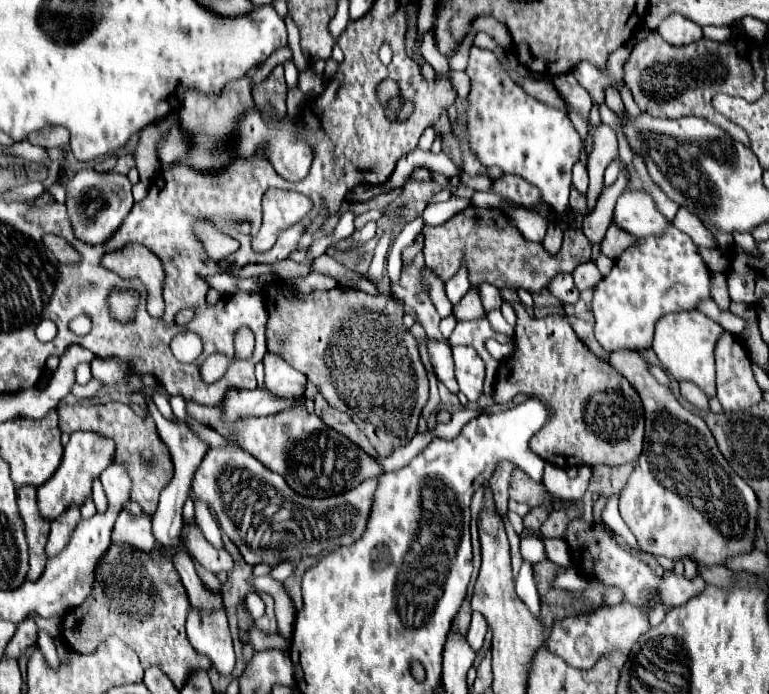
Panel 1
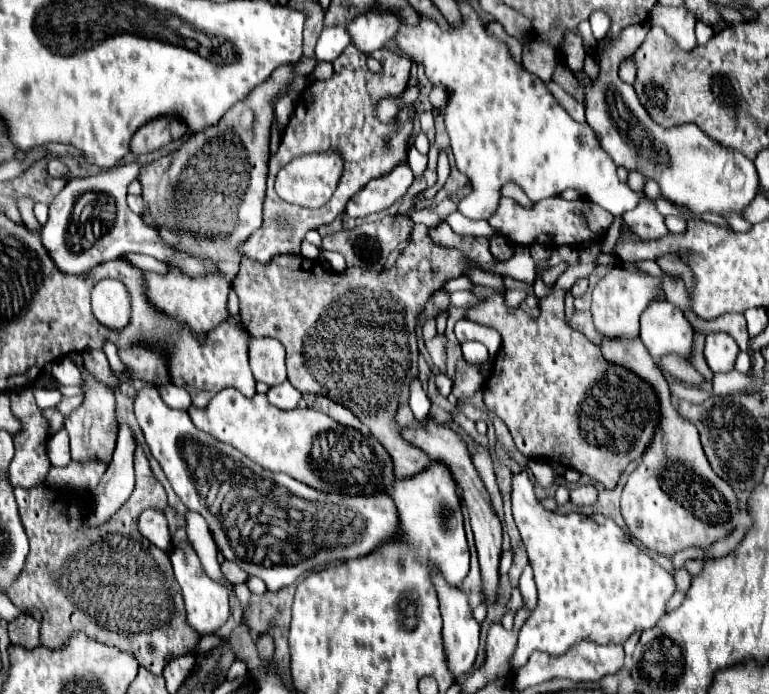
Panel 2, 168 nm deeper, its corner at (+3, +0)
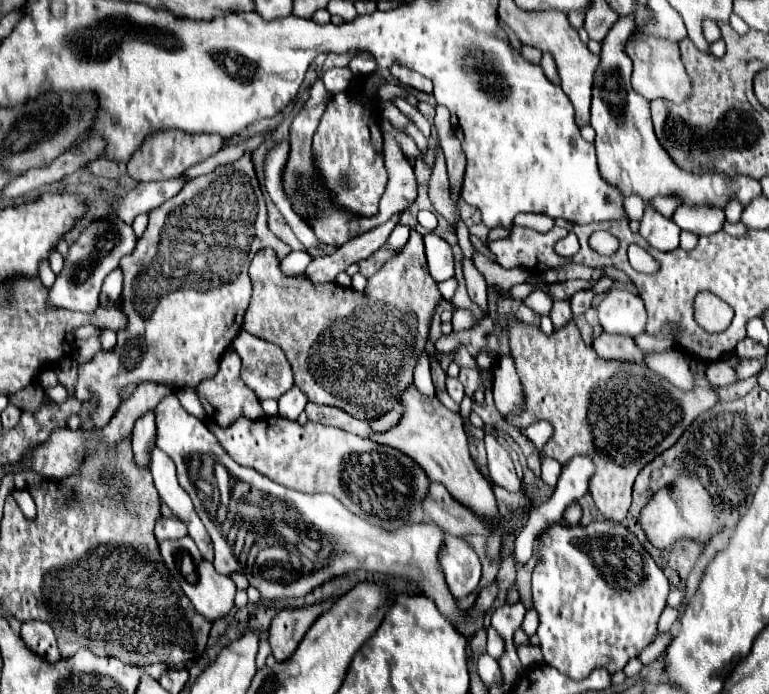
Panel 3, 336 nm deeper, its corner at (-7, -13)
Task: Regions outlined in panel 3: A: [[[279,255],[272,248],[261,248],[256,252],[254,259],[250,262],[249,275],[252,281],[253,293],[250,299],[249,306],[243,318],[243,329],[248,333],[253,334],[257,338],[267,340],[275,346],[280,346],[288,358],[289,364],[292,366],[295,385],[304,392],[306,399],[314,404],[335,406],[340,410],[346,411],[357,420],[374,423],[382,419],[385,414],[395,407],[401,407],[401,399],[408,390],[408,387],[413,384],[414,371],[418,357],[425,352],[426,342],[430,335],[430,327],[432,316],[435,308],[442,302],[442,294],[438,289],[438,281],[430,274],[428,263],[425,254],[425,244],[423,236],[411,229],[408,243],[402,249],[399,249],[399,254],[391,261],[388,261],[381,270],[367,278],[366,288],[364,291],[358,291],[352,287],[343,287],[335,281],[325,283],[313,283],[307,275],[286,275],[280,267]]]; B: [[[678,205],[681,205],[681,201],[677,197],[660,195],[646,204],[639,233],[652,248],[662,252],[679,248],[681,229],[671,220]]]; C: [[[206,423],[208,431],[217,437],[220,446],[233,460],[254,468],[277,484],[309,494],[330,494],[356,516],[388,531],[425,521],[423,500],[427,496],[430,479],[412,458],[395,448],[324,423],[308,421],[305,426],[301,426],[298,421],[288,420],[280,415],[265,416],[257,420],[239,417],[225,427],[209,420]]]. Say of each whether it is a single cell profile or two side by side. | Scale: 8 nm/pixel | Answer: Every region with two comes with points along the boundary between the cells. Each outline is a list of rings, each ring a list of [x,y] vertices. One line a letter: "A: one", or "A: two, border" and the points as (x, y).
A: one
B: two, border (647, 207), (652, 207), (670, 218)
C: one

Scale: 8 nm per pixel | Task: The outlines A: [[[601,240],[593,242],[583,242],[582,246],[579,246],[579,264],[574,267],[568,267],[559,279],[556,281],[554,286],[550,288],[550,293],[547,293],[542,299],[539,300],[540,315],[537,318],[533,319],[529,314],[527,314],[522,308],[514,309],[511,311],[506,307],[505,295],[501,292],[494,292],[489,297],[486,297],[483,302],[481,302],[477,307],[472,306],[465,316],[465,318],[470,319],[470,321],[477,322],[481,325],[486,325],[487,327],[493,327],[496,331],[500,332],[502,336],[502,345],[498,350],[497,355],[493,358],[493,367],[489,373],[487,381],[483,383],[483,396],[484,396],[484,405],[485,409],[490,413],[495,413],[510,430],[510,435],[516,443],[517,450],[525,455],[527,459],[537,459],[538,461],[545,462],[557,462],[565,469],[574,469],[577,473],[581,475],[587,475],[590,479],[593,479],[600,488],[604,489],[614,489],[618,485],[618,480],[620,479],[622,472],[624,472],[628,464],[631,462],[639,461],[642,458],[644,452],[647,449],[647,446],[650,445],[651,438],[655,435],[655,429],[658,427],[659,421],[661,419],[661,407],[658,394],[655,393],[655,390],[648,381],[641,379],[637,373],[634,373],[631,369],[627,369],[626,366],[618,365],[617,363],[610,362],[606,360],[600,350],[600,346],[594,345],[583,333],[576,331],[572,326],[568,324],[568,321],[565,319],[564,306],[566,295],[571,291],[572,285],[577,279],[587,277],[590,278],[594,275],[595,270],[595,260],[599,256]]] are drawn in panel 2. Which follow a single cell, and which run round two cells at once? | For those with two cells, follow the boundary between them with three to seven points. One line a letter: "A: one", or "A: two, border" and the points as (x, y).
A: one

